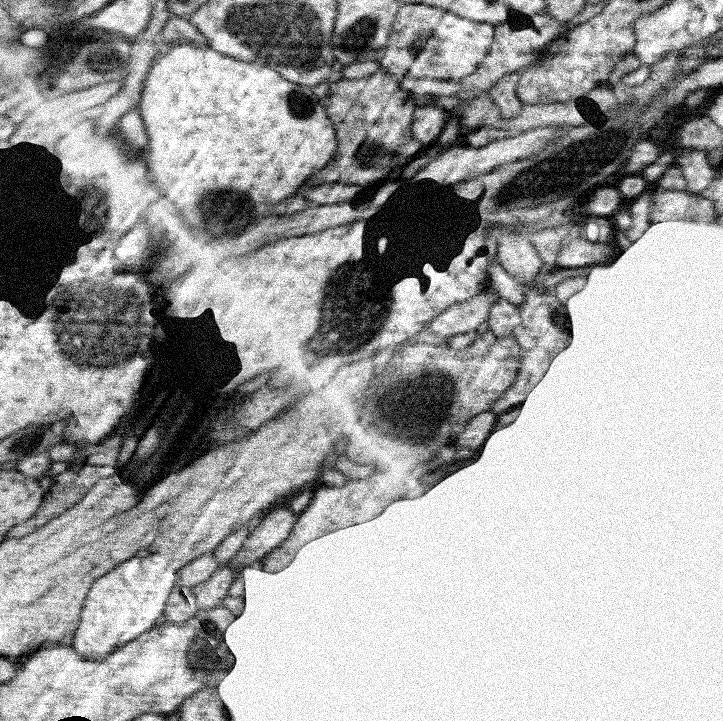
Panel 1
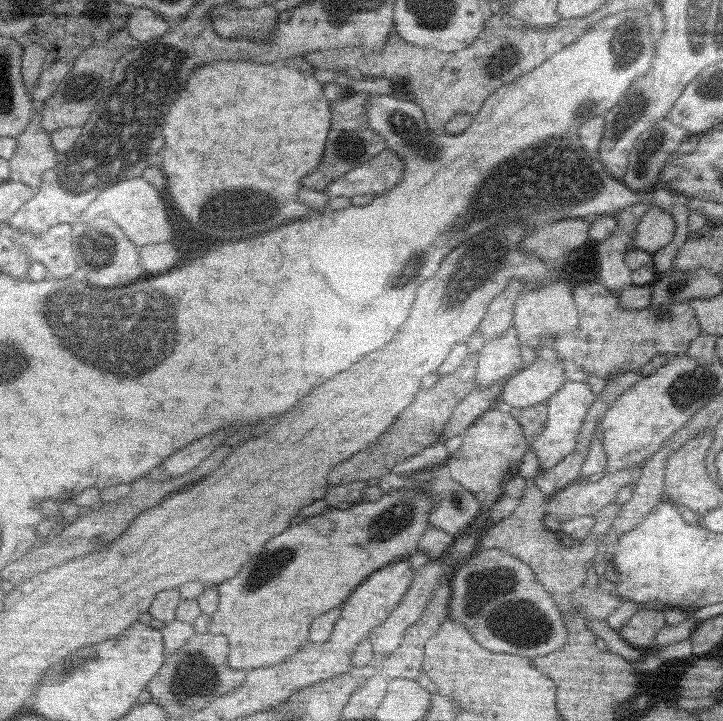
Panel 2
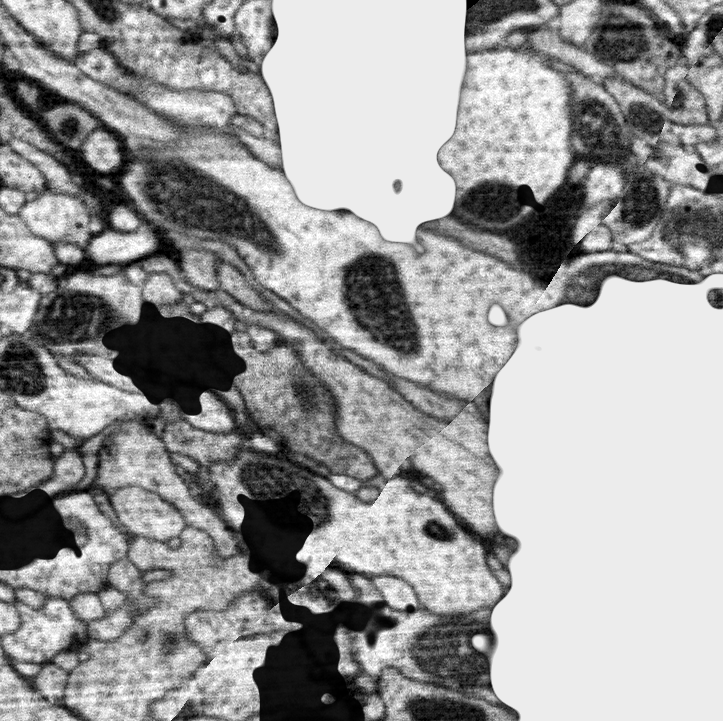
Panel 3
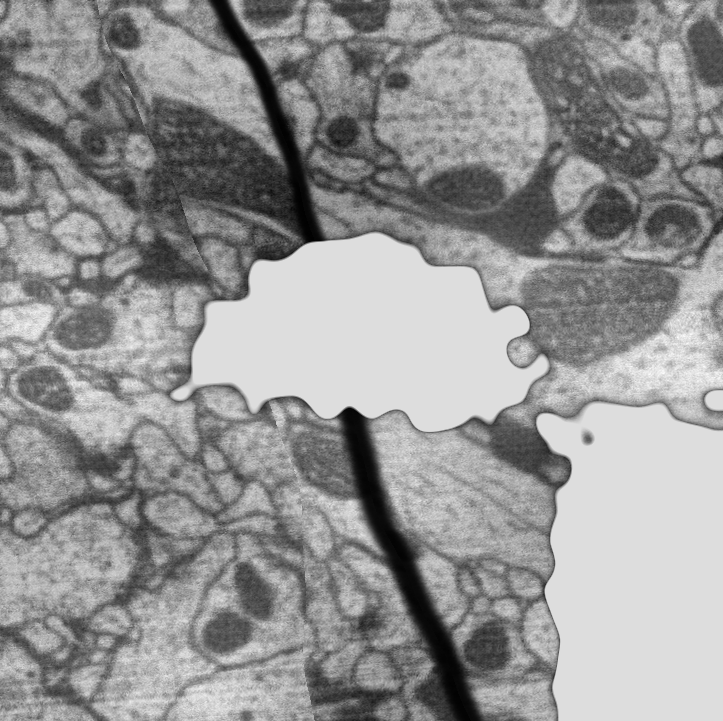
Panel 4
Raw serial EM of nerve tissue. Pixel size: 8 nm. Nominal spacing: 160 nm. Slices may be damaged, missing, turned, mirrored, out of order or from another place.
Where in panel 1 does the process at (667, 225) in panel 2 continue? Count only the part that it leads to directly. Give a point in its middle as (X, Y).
(662, 215)

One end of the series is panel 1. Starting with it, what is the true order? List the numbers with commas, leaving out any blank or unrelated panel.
1, 3, 4, 2

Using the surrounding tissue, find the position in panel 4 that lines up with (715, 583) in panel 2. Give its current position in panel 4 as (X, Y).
(21, 599)

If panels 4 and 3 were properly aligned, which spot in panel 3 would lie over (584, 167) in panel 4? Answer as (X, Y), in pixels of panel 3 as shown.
(594, 194)

